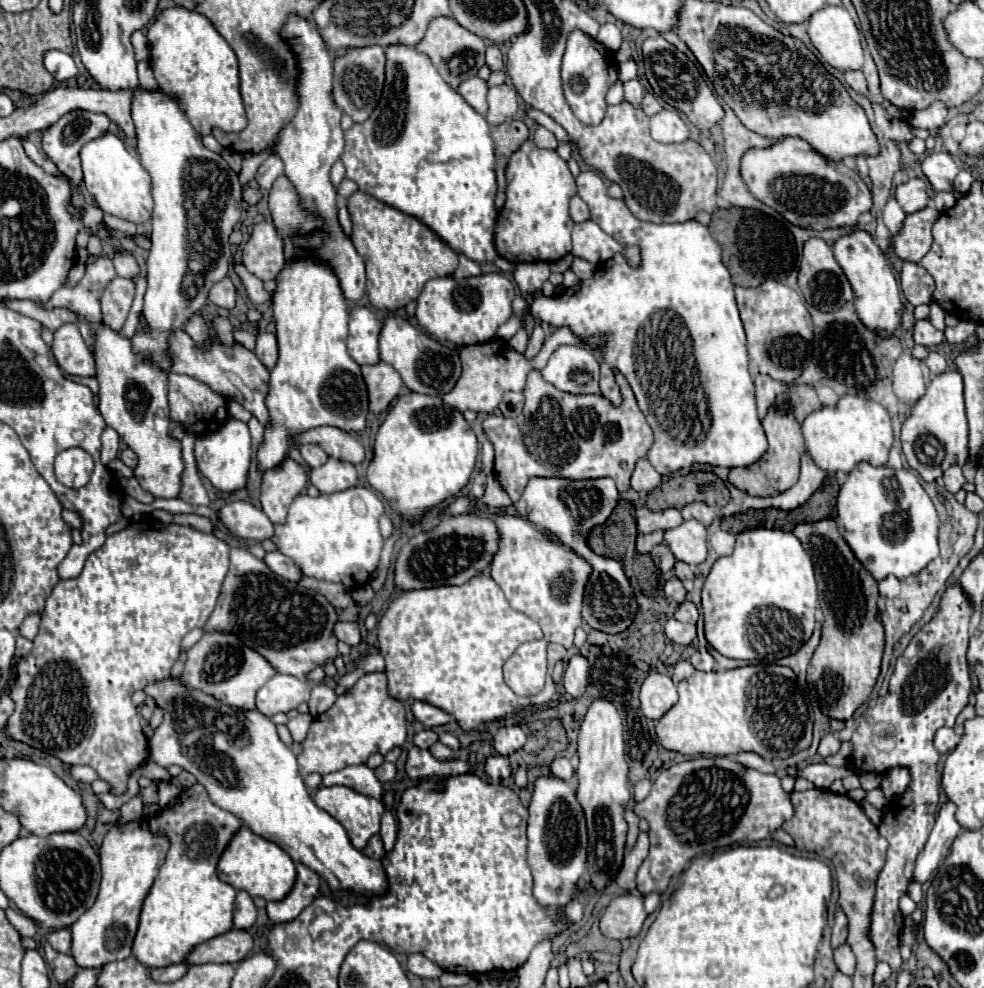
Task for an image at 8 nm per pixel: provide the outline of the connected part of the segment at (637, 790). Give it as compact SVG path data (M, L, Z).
M639 780L635 784L635 788L633 788L633 800L635 802L643 802L647 798L649 790L651 790L651 782L649 780Z

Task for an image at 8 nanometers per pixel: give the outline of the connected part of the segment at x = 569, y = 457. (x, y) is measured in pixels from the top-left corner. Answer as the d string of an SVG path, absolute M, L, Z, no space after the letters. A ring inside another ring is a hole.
M531 370L527 374L525 384L525 408L519 418L497 418L489 414L483 422L483 430L487 438L495 446L495 474L505 492L513 502L521 498L521 492L529 478L533 476L557 476L571 480L585 478L603 478L609 476L617 482L619 492L629 490L629 480L635 470L637 460L645 458L653 444L653 430L649 428L645 416L641 414L635 396L625 380L621 380L621 404L611 404L603 394L567 394L557 390L553 384L545 382L539 370Z

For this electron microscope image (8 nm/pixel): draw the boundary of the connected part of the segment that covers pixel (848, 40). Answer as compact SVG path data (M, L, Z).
M825 6L821 12L815 12L809 18L809 38L811 44L819 50L823 62L831 64L833 68L847 72L847 70L861 70L863 68L863 46L859 30L845 8L839 6Z

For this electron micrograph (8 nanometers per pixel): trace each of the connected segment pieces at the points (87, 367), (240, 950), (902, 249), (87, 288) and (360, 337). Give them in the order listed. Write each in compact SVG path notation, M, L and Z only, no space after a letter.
M63 324L55 334L53 340L53 356L57 364L73 376L95 376L95 360L89 348L85 346L81 332L75 324Z
M229 930L221 936L215 936L213 940L207 940L205 944L199 944L189 956L189 964L205 964L205 962L241 962L253 948L253 936L249 930Z
M927 206L919 212L907 216L905 226L899 234L893 236L893 250L901 260L919 262L931 248L931 226L939 218L939 212L933 206Z
M97 258L95 262L87 264L87 272L75 288L67 288L67 286L59 288L51 296L49 304L45 304L45 308L63 306L63 308L69 308L71 312L75 312L77 316L85 318L87 322L101 324L101 308L99 308L101 290L115 276L117 274L115 274L109 258Z
M355 306L349 314L349 338L347 350L357 364L377 364L379 362L379 338L381 322L365 306Z

